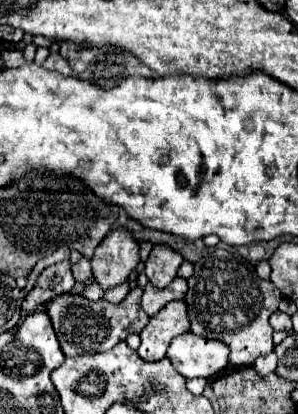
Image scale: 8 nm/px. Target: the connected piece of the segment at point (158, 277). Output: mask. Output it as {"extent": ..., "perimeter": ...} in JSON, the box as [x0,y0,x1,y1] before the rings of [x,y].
{"extent":[145,244,183,288],"perimeter":[[[155,244],[145,262],[145,274],[149,282],[153,282],[157,288],[165,288],[177,276],[181,262],[183,256],[179,256],[179,252],[167,248],[167,244]]]}

